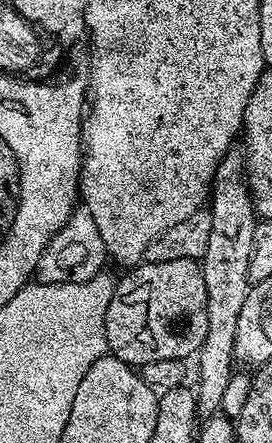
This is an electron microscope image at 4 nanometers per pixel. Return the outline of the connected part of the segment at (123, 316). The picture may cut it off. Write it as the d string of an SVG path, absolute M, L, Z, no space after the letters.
M192 258L161 263L142 261L122 274L125 275L117 278L117 287L107 304L108 353L134 368L151 364L151 360L192 359L203 340L207 340L207 284L203 284L200 265Z

